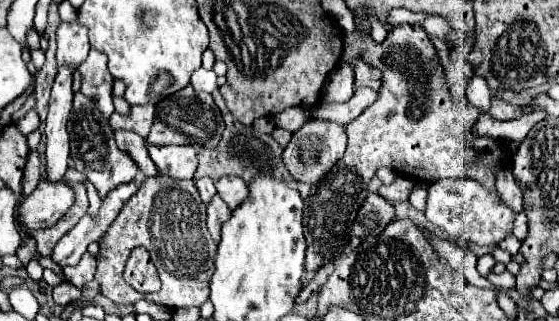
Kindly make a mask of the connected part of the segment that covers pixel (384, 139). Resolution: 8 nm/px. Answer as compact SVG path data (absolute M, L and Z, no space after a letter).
M396 25L382 43L376 43L372 39L368 45L368 59L376 61L382 73L382 87L378 91L378 99L360 117L356 117L356 121L346 125L348 147L344 157L340 159L340 163L336 163L336 167L332 167L332 171L328 171L328 175L324 175L324 179L320 179L320 183L312 185L310 197L304 199L302 223L308 243L306 271L316 271L326 259L332 259L332 255L338 255L338 251L344 249L344 243L350 239L350 227L354 223L354 217L366 199L368 181L380 167L388 167L408 179L412 177L416 183L434 183L444 177L470 177L488 191L496 191L496 177L506 171L512 161L512 153L500 139L480 137L474 133L474 125L480 119L482 111L474 105L458 105L452 99L444 67L438 59L438 51L420 25Z

